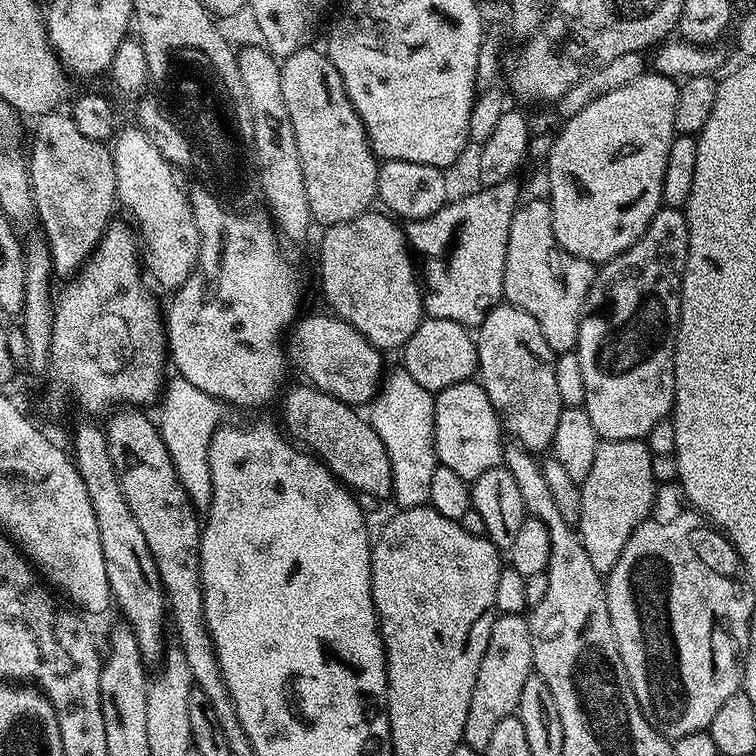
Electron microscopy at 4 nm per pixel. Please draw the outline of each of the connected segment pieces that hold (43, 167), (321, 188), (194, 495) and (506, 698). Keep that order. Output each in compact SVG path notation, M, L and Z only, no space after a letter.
M57 110L48 112L45 116L35 117L34 124L36 129L32 132L32 153L27 153L26 163L28 166L28 181L32 184L32 207L34 209L35 219L40 219L39 231L48 242L49 252L52 255L52 271L57 277L71 278L79 272L83 264L88 261L88 255L96 249L96 243L104 236L104 232L108 228L110 221L113 219L112 207L117 207L116 198L116 171L114 170L114 162L112 161L112 153L107 143L95 140L94 138L86 138L86 134L82 134L82 130L78 130L78 126L74 126L71 115L67 111Z
M305 46L283 57L280 66L282 98L286 98L286 110L290 110L290 122L294 122L294 138L298 138L298 158L302 162L302 178L306 182L306 198L310 202L313 221L327 226L338 222L350 222L355 216L369 211L377 199L376 173L378 157L368 145L364 123L358 118L354 106L344 89L338 70L327 55L316 46Z
M178 374L167 381L158 401L160 408L160 438L174 464L174 470L186 490L188 499L197 509L207 509L212 497L210 486L210 470L208 469L208 447L216 429L221 427L221 401L215 400L210 394L198 390L198 386L190 386Z
M506 612L495 618L497 620L493 622L488 632L488 641L484 644L484 653L480 656L480 665L474 671L470 706L462 717L463 743L471 746L477 754L483 753L484 748L490 746L490 737L498 722L513 715L521 707L522 690L534 674L528 616Z

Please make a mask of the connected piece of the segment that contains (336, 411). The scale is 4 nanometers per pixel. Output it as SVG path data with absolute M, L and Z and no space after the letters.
M309 384L294 386L283 393L282 428L285 435L305 451L323 461L345 487L359 495L389 499L392 494L393 472L389 455L378 438L371 421L355 407L341 402Z

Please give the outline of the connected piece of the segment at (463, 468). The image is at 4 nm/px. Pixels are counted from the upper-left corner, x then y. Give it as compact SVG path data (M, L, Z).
M469 378L454 386L446 386L435 393L434 442L436 459L454 474L467 480L475 479L491 467L492 457L501 453L502 425L486 390L475 379Z

